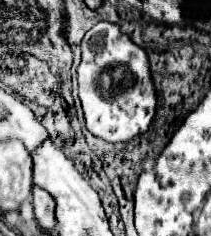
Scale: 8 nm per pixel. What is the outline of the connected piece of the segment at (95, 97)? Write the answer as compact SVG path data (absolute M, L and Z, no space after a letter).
M97 22L83 36L81 52L83 52L83 58L81 58L81 64L77 66L77 80L79 80L79 98L83 104L87 130L105 142L127 142L137 134L145 132L157 108L157 98L155 98L153 82L149 76L147 54L137 44L133 44L131 38L123 34L117 24L111 24L111 22Z

